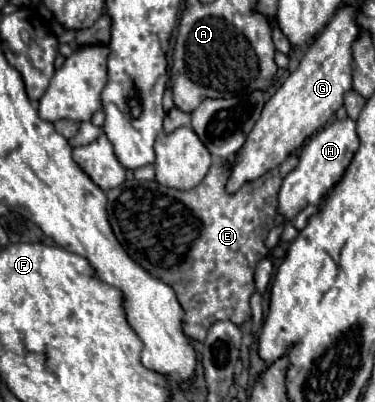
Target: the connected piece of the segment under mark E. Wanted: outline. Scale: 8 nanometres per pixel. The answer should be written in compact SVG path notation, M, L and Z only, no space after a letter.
M297 155L287 157L275 171L267 173L261 179L245 183L233 195L225 191L223 163L211 165L201 185L189 191L177 191L165 185L159 185L157 181L131 181L129 189L125 181L117 189L107 191L107 199L109 199L107 213L109 213L109 223L115 237L141 267L145 267L153 277L165 281L167 285L175 289L177 299L185 311L183 331L193 341L205 341L207 329L219 319L233 321L235 325L243 325L245 321L251 319L249 297L255 291L255 281L253 281L255 265L269 253L265 247L265 237L275 227L277 193L285 175L295 169L297 161L299 161Z

